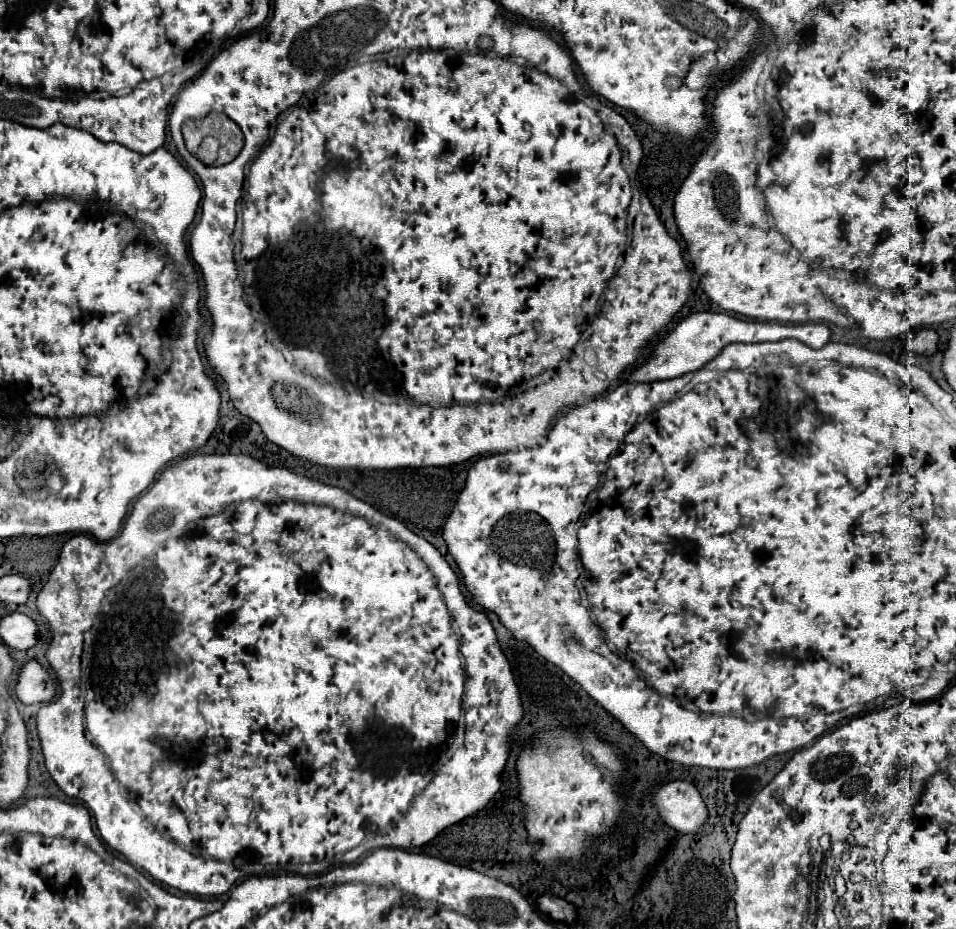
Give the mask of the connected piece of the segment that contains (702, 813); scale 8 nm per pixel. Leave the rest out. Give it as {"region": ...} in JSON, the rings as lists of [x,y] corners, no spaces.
{"region":[[[676,780],[676,782],[668,782],[662,788],[658,788],[654,792],[654,806],[660,810],[662,820],[672,826],[674,830],[682,832],[682,834],[698,834],[702,832],[706,820],[708,820],[708,808],[704,804],[704,800],[700,798],[698,790],[684,780]]]}

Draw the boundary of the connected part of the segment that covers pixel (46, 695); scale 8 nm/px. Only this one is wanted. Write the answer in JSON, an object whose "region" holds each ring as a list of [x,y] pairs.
{"region":[[[30,660],[24,664],[18,684],[16,684],[16,696],[24,704],[36,704],[36,702],[50,702],[56,694],[56,682],[50,676],[50,672],[36,660]]]}

